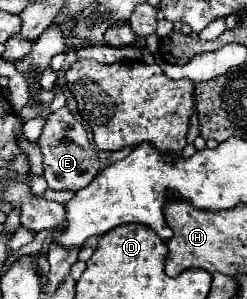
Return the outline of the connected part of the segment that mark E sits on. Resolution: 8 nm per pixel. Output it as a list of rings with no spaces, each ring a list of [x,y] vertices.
[[[62,107],[56,113],[48,115],[44,131],[38,139],[38,145],[42,149],[44,177],[46,177],[50,189],[78,191],[78,189],[86,187],[100,173],[100,161],[88,139],[88,133],[82,127],[82,123],[78,123],[74,119],[74,115],[68,111],[68,107]]]

